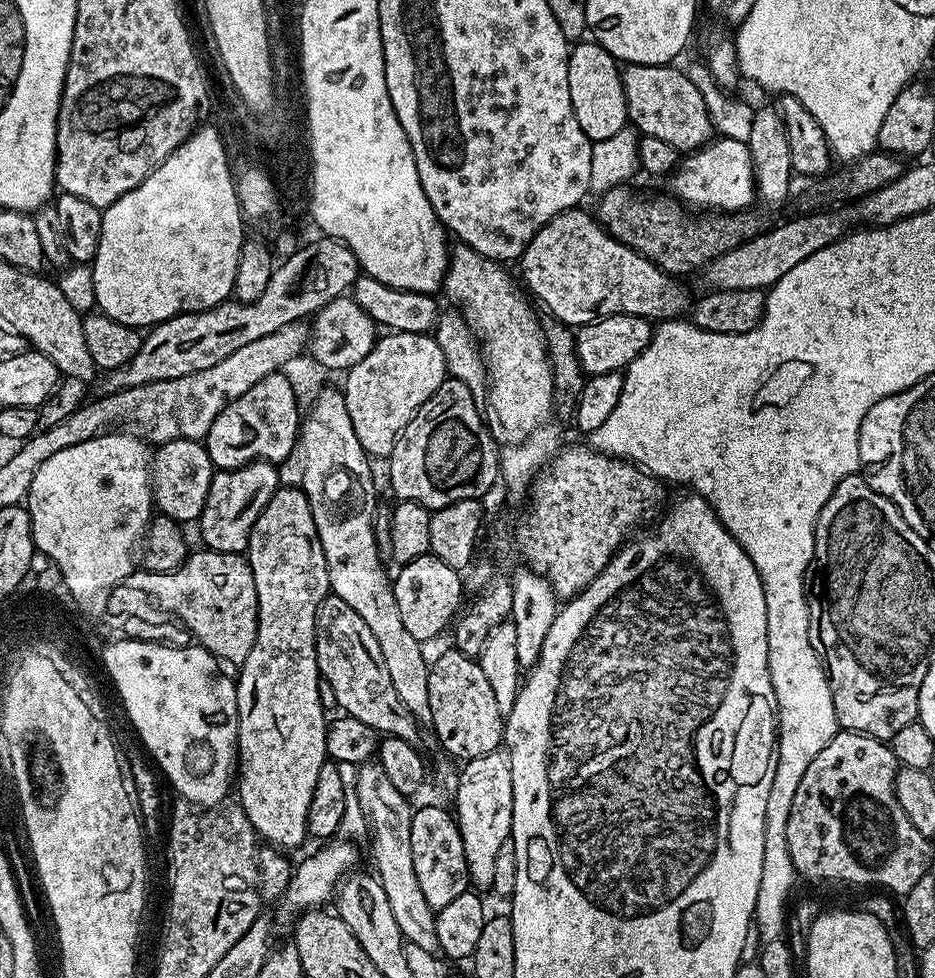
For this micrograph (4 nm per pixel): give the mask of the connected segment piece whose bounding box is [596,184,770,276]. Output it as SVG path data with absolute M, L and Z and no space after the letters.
M628 184L616 186L603 193L597 201L597 220L616 240L653 260L668 275L683 276L694 270L701 271L722 254L767 231L770 224L753 210L706 214L694 220L675 199L668 196L662 200L646 198L630 187Z

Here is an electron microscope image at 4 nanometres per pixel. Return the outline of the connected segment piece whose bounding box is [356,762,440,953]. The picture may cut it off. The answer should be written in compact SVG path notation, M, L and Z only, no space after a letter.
M378 762L359 765L356 797L358 806L362 806L362 814L366 814L370 845L372 844L372 864L376 867L374 875L380 881L382 890L386 890L386 899L394 913L394 922L398 922L398 930L407 943L439 953L436 912L426 902L414 874L410 850L410 822L414 808L413 805L408 805L411 804L409 797L398 794L398 790L391 785L390 778L386 778L386 770L382 770Z

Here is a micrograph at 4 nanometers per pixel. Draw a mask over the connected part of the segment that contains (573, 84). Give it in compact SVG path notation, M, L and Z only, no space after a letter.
M580 42L568 53L568 73L570 74L570 102L574 106L574 118L578 118L578 126L582 126L582 134L591 141L611 138L629 123L626 110L626 90L622 86L621 65L616 57L610 55L601 44Z

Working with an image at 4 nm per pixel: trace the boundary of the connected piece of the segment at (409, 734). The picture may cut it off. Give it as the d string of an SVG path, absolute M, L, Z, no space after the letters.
M331 594L324 597L316 615L316 661L322 679L330 682L334 689L336 708L343 715L358 718L358 722L370 726L377 734L397 736L403 740L417 739L418 721L395 693L382 650L378 650L370 626L366 626L366 622L362 622L362 618L342 602L342 598Z

